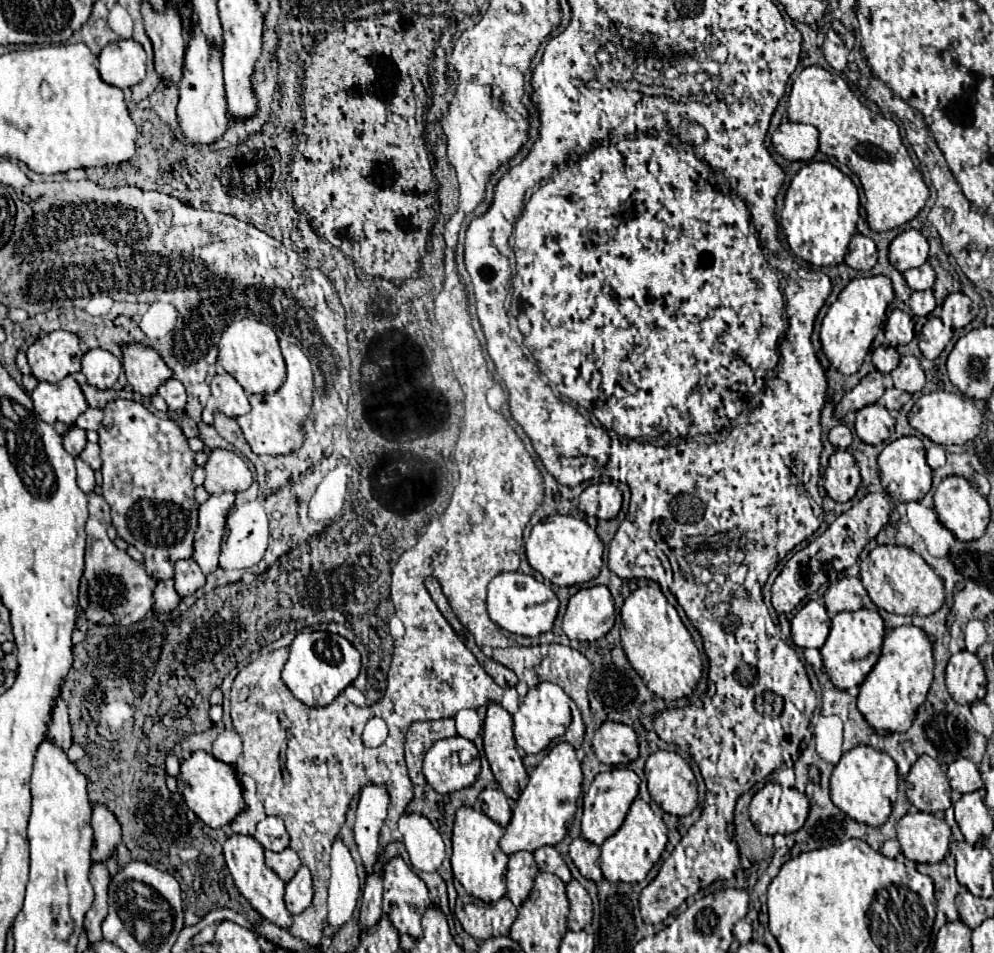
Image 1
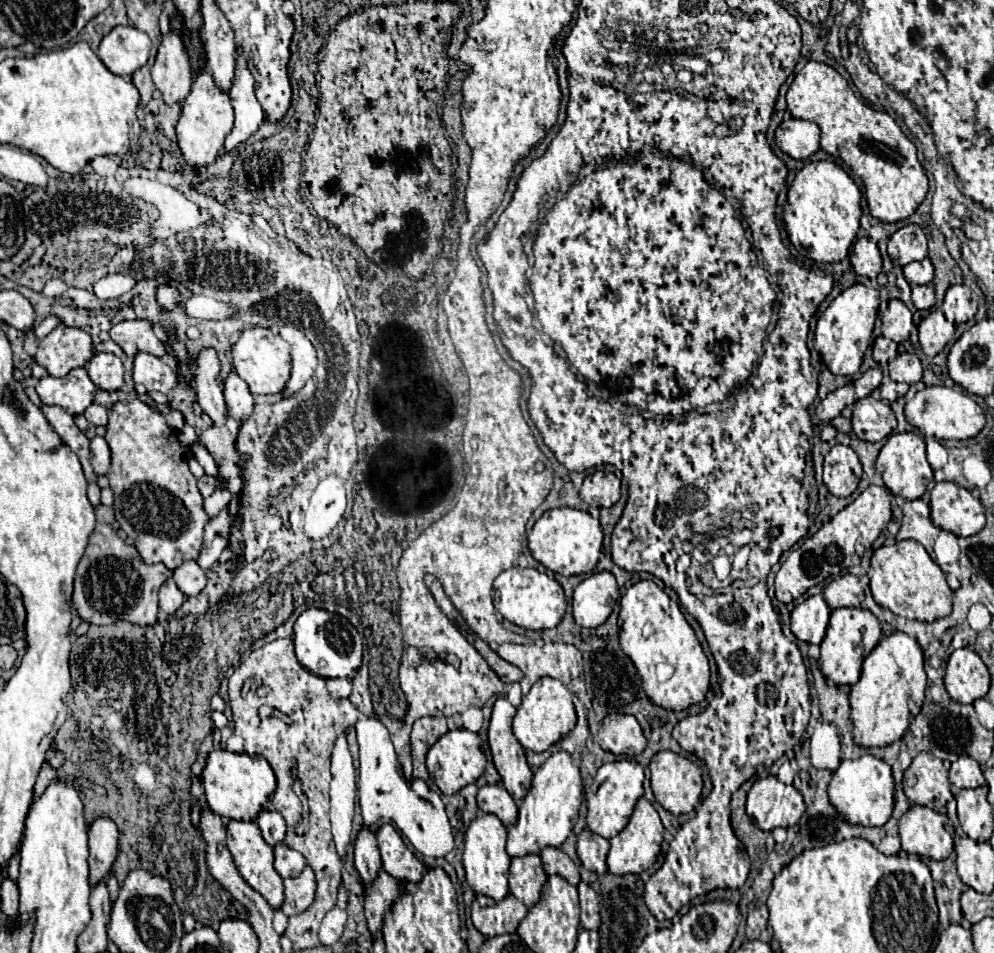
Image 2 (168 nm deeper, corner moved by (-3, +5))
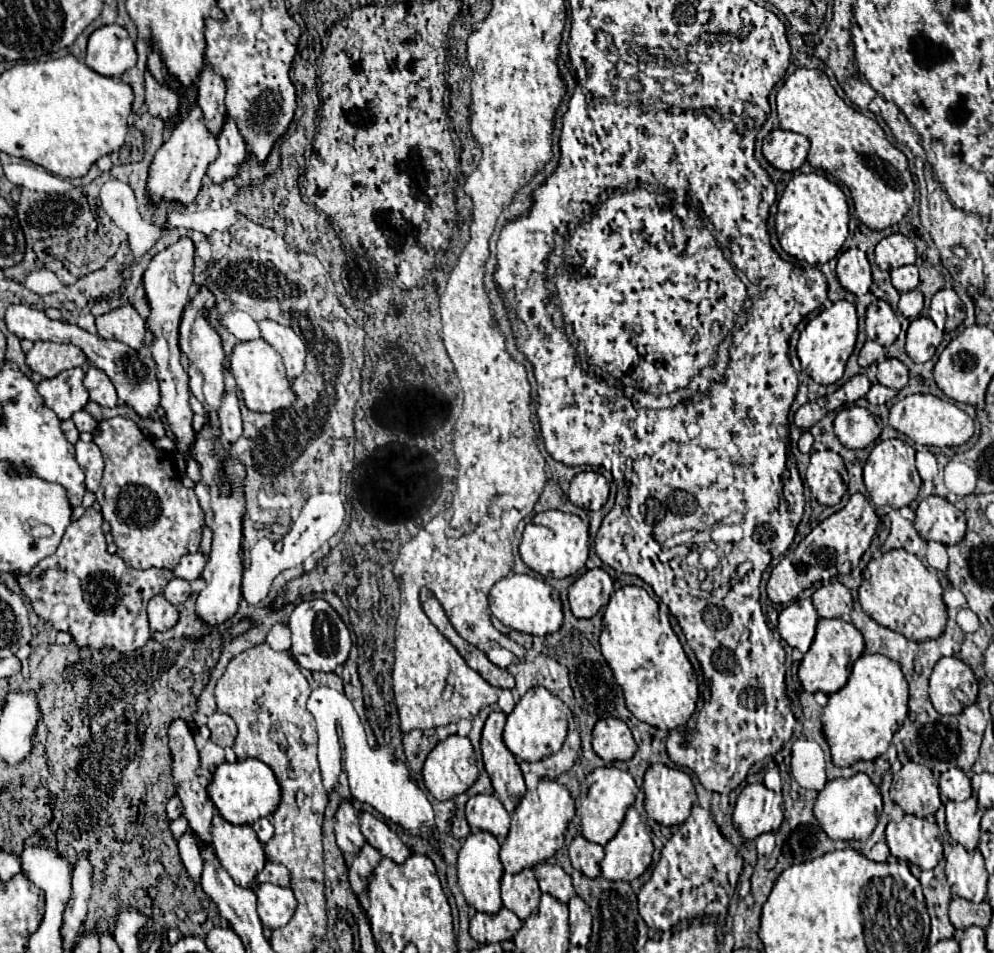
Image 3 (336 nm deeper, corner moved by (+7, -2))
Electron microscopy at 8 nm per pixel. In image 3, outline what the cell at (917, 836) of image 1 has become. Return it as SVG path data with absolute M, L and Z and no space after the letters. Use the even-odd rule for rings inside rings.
M905 815L899 823L887 825L887 845L891 855L921 869L933 869L943 859L943 845L937 839L937 823Z

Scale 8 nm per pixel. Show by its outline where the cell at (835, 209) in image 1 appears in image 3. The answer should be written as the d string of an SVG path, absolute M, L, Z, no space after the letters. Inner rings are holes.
M795 173L793 179L787 183L781 199L779 199L779 211L777 211L777 237L781 247L793 255L799 261L807 261L809 265L821 265L837 257L839 249L843 247L847 239L847 221L849 221L849 207L847 207L847 197L843 191L831 183L827 177L817 175L817 173Z

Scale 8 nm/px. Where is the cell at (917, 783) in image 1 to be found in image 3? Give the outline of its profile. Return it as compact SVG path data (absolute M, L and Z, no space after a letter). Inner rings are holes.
M915 761L903 763L901 771L893 777L891 799L909 815L929 817L941 807L939 785L929 767Z

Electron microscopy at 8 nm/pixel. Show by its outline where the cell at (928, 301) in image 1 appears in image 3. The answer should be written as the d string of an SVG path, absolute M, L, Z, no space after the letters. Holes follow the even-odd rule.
M919 289L915 291L907 291L907 293L901 293L901 299L899 299L899 313L907 319L915 319L919 317L923 309L923 295Z

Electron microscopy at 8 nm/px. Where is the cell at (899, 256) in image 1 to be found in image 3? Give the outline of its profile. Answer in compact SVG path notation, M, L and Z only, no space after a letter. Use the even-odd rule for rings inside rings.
M895 233L881 239L875 247L875 263L883 271L893 271L897 267L915 263L915 245L909 237Z

